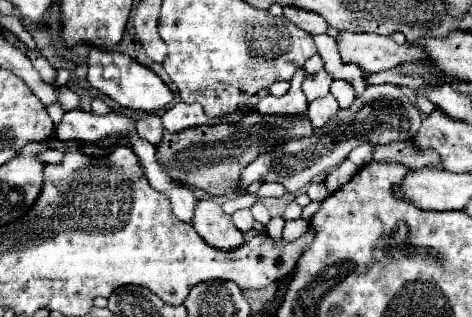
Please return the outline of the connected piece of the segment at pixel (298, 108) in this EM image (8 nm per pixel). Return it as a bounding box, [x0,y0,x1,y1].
[256,70,308,116]

